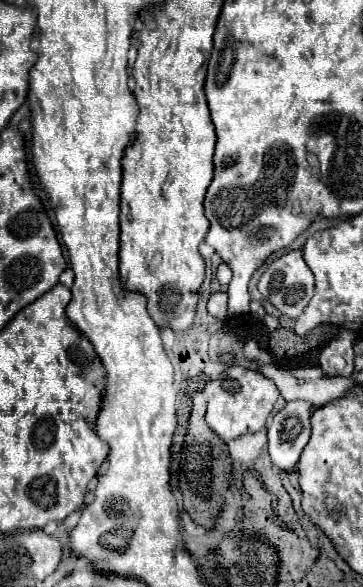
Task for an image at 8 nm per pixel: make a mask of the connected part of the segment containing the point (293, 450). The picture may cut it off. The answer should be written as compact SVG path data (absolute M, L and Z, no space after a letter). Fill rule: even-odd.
M302 399L288 401L268 425L272 463L286 473L296 469L302 449L310 439L310 407L312 403Z

